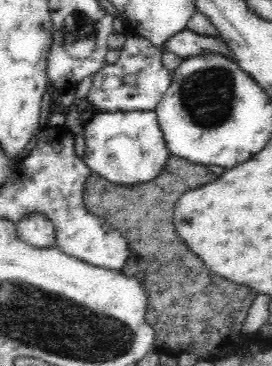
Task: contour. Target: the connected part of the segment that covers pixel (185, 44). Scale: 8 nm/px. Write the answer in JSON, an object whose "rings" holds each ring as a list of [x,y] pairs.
{"rings":[[[186,28],[182,29],[174,36],[168,36],[168,40],[163,44],[163,52],[171,52],[176,56],[188,58],[199,54],[200,51],[216,51],[234,61],[236,55],[232,49],[221,39],[200,36]]]}

